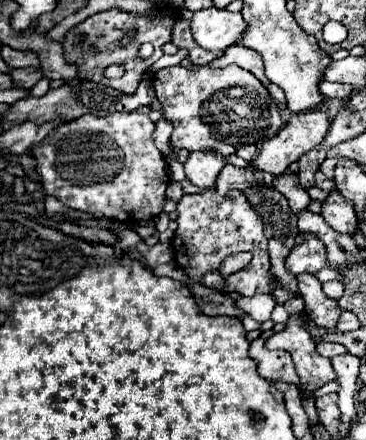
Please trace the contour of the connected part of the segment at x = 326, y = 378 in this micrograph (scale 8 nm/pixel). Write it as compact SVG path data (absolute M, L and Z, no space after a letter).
M293 315L287 321L285 331L267 339L267 347L269 349L283 349L283 351L291 353L301 387L305 391L315 393L325 383L335 379L335 371L331 367L331 361L317 355L315 341L309 335L309 331L303 327L303 315Z

